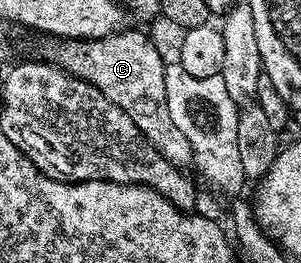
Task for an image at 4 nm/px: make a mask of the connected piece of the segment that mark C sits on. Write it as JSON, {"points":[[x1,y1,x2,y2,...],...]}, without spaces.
{"points":[[122,28,101,40,62,40,57,44,54,60,59,67,71,76,88,82,120,110,124,110,128,118,136,123,147,144,177,169,184,170,186,166,193,165,191,142,175,125,167,108,164,83,166,60,144,33]]}

